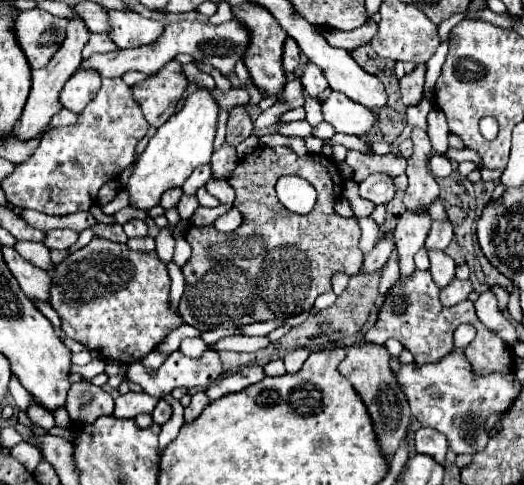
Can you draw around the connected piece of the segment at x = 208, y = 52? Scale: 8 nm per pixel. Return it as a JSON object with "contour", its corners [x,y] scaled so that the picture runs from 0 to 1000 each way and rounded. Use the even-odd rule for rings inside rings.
{"contour":[[[452,41],[406,54],[406,49],[391,49],[391,45],[330,45],[323,54],[315,54],[311,70],[303,82],[296,82],[292,91],[281,95],[265,95],[265,99],[239,99],[239,103],[216,103],[204,111],[177,111],[166,128],[155,132],[155,140],[170,140],[170,144],[185,144],[193,153],[193,161],[223,161],[235,157],[239,148],[250,144],[265,144],[273,153],[296,153],[300,144],[307,144],[323,124],[330,124],[342,107],[361,111],[368,124],[384,128],[384,132],[403,132],[406,140],[414,140],[426,157],[437,157],[448,140],[448,132],[456,124],[464,124],[471,99],[479,87],[479,66]]]}

